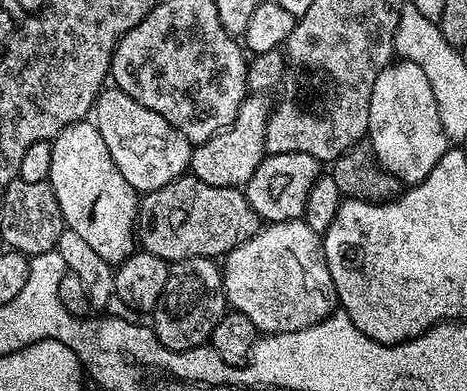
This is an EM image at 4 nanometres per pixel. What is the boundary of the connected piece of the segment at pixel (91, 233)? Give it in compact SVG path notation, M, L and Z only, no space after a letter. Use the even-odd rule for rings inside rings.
M95 122L66 125L51 144L48 182L52 184L54 197L58 197L58 209L62 209L65 228L83 237L102 261L119 265L138 247L138 192L122 173L118 173L118 165L114 165L114 157L110 157L110 149L106 149L106 141L102 141L102 133L98 133Z

